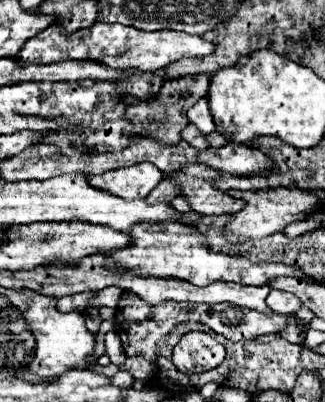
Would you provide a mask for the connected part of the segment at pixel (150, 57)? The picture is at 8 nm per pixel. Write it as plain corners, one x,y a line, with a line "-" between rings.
94,23
88,29
74,31
70,35
62,35
58,25
50,25
44,29
40,35
30,39
16,61
20,65
50,65
58,61
98,61
104,63
112,69
140,69
140,71
158,71
178,59
184,57
202,57
214,51
214,45
200,39
198,35
188,35
182,31
156,31
156,33
146,33
138,31
132,27
124,27
120,23
114,25
102,25

